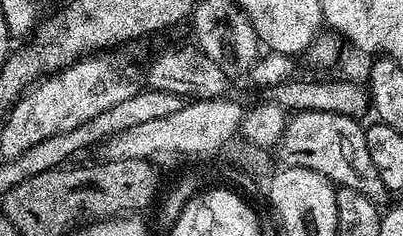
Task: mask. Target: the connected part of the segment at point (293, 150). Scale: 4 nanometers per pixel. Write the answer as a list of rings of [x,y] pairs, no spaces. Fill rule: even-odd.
[[[331,111],[294,112],[286,120],[285,129],[275,146],[276,153],[282,166],[298,165],[319,171],[319,175],[332,181],[334,186],[359,191],[359,195],[367,195],[372,201],[381,203],[387,196],[385,184],[379,179],[379,171],[375,171],[375,163],[371,163],[371,155],[367,152],[362,122],[356,117]]]

